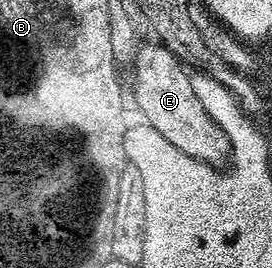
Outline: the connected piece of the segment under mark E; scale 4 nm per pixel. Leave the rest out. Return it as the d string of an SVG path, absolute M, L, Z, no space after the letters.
M156 44L156 49L140 48L134 54L135 74L131 77L129 93L135 96L135 105L146 124L153 126L157 132L177 151L185 151L198 161L207 165L222 166L230 158L231 144L221 131L221 127L201 107L197 95L193 95L191 73L178 58L170 53L163 44Z

